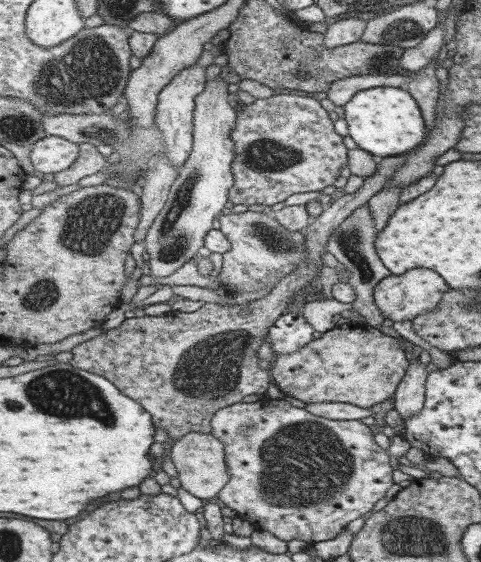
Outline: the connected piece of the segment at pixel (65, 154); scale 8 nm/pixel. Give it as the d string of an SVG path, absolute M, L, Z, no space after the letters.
M48 136L31 147L31 162L43 174L71 168L79 158L79 144L60 136Z

